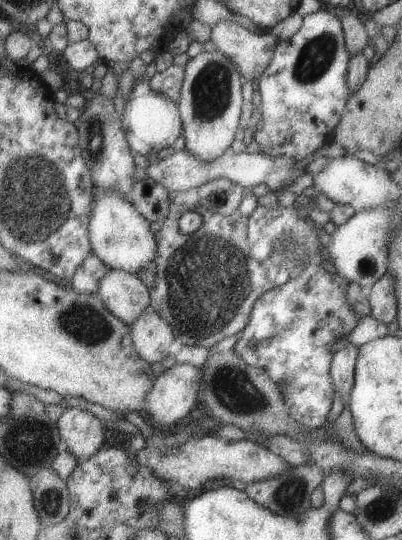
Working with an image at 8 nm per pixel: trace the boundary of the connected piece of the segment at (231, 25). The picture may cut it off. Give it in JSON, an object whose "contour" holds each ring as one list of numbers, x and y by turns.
{"contour":[[233,19,213,25,209,40,238,67,243,81,247,82,258,80,272,60,278,41,270,33,249,31]]}

